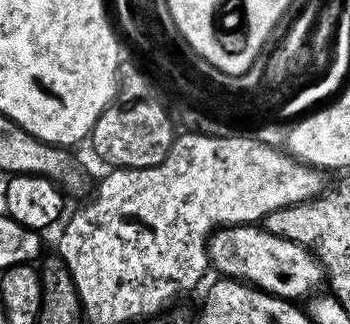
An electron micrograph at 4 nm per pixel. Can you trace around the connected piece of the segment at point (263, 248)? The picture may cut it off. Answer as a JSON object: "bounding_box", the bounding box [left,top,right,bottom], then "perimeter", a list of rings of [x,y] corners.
{"bounding_box":[207,223,325,302],"perimeter":[[[258,223],[232,224],[218,228],[213,232],[207,244],[207,259],[210,267],[219,271],[218,275],[223,278],[241,280],[250,284],[252,288],[260,288],[263,292],[270,292],[273,296],[281,296],[284,299],[299,302],[312,295],[325,278],[325,269],[318,259],[313,255],[312,249],[304,248],[295,240],[284,236],[278,236],[267,231],[266,227]]]}

